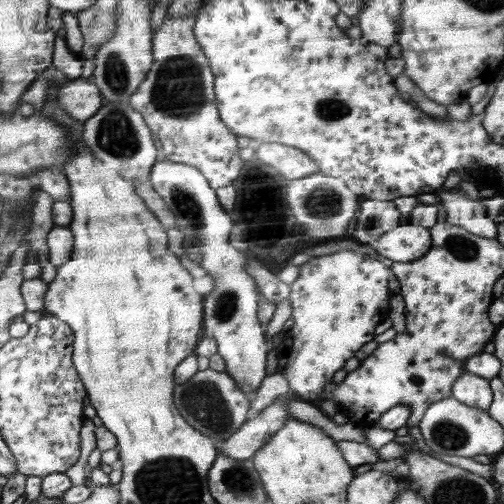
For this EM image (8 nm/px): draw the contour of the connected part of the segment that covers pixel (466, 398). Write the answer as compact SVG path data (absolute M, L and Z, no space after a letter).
M463 372L457 378L457 382L453 385L452 396L468 406L478 407L486 411L493 401L489 380L470 372Z

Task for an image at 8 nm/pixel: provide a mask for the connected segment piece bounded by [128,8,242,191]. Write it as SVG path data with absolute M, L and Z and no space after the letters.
M200 8L191 15L168 16L166 14L164 16L162 25L152 34L154 62L142 86L138 87L128 103L140 114L145 114L145 122L150 130L158 134L157 144L162 146L161 160L198 167L198 170L201 170L201 173L209 179L209 185L216 191L218 188L230 185L230 182L240 174L242 160L238 158L240 147L236 146L238 136L220 118L214 94L214 76L209 67L208 58L202 53L197 36L193 34L198 14L200 14Z

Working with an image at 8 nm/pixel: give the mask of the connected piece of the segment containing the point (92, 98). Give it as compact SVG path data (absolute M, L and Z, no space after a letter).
M74 79L58 90L57 101L75 119L86 121L103 106L104 99L90 79Z

